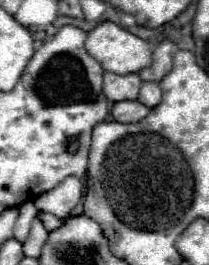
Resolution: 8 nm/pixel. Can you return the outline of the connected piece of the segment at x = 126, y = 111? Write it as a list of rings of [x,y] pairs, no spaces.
[[[125,100],[125,102],[115,102],[111,114],[117,122],[139,122],[149,114],[149,108],[137,100],[133,100],[133,102]]]

